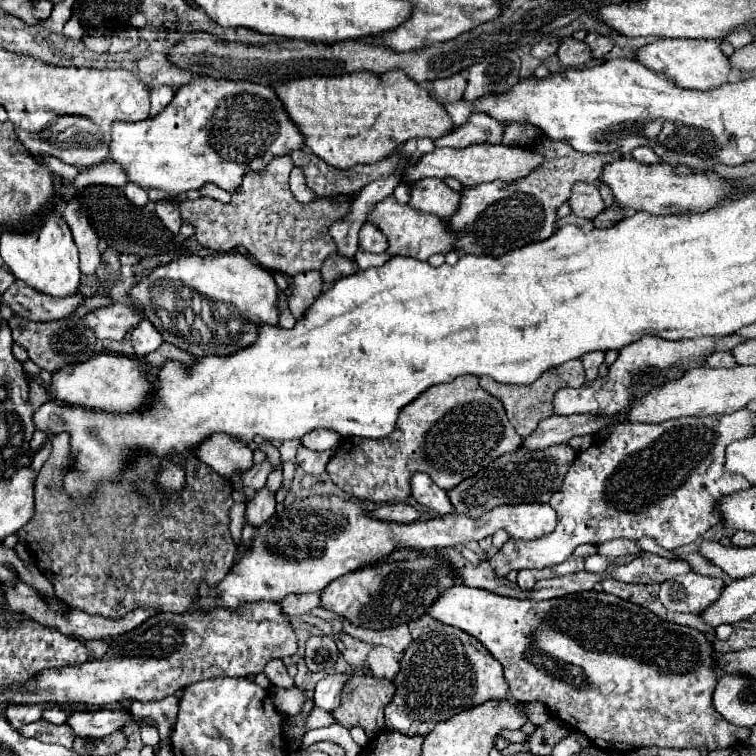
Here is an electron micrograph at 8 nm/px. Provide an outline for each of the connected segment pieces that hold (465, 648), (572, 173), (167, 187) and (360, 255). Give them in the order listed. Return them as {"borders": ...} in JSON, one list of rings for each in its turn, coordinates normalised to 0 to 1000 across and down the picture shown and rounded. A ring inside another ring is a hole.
{"borders":[[[[579,827],[542,851],[529,872],[529,888],[521,896],[524,917],[508,940],[511,962],[534,972],[566,972],[579,954],[590,954],[638,927],[672,919],[664,880],[646,866],[646,858],[608,832]]],[[[720,187],[720,189],[712,189],[704,194],[706,200],[714,200],[720,202],[720,216],[709,224],[706,231],[690,237],[690,239],[677,239],[677,242],[664,242],[664,239],[651,239],[651,242],[638,242],[638,245],[630,245],[630,247],[622,247],[622,250],[611,250],[611,266],[608,266],[608,274],[606,274],[606,282],[601,287],[593,290],[595,300],[603,306],[603,329],[614,332],[614,337],[648,337],[648,340],[661,340],[677,329],[685,329],[685,327],[693,327],[698,321],[709,321],[709,319],[717,319],[717,316],[725,316],[735,300],[733,300],[733,292],[735,292],[735,279],[738,274],[754,263],[754,250],[759,242],[765,239],[772,239],[772,242],[788,242],[796,231],[796,224],[799,218],[815,213],[820,205],[817,202],[783,202],[783,205],[775,205],[775,202],[765,202],[759,200],[754,192],[749,189],[735,189],[735,187]]],[[[257,102],[251,110],[241,112],[225,139],[206,155],[188,160],[151,163],[146,210],[167,221],[169,237],[188,250],[214,250],[220,255],[243,255],[251,250],[267,250],[272,242],[283,242],[296,253],[315,253],[320,234],[331,226],[341,229],[365,205],[384,205],[402,194],[402,179],[381,155],[365,120],[354,112],[333,107],[304,107],[304,104],[278,104]]],[[[474,329],[471,337],[468,337],[468,343],[476,351],[476,356],[484,356],[484,353],[501,353],[508,351],[513,343],[519,343],[519,337],[516,335],[500,335],[500,337],[495,337],[495,335],[481,335],[479,329]]]]}

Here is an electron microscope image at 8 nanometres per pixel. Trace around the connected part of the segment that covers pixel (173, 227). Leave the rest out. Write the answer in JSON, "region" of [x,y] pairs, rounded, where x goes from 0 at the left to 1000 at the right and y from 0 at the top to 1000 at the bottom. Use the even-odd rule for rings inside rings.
{"region":[[[212,266],[206,269],[206,284],[212,287],[212,292],[217,292],[217,298],[230,308],[235,311],[238,300],[241,300],[241,287],[238,287],[238,276],[233,269],[222,269],[222,266]]]}

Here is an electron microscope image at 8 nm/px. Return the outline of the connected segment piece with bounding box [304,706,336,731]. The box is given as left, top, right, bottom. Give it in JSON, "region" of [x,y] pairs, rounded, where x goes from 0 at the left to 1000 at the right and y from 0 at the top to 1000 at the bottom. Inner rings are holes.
{"region":[[[415,934],[402,962],[405,962],[405,967],[410,967],[415,962],[431,962],[443,955],[444,952],[435,942]]]}

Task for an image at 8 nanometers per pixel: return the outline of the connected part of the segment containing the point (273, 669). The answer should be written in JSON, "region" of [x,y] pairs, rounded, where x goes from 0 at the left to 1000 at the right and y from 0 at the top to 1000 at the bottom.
{"region":[[[370,872],[357,874],[357,877],[352,880],[352,885],[349,885],[349,893],[352,893],[352,896],[357,898],[357,903],[365,906],[365,909],[373,909],[373,911],[386,911],[386,909],[392,909],[392,906],[389,906],[389,898],[378,890],[378,880],[376,880]]]}

